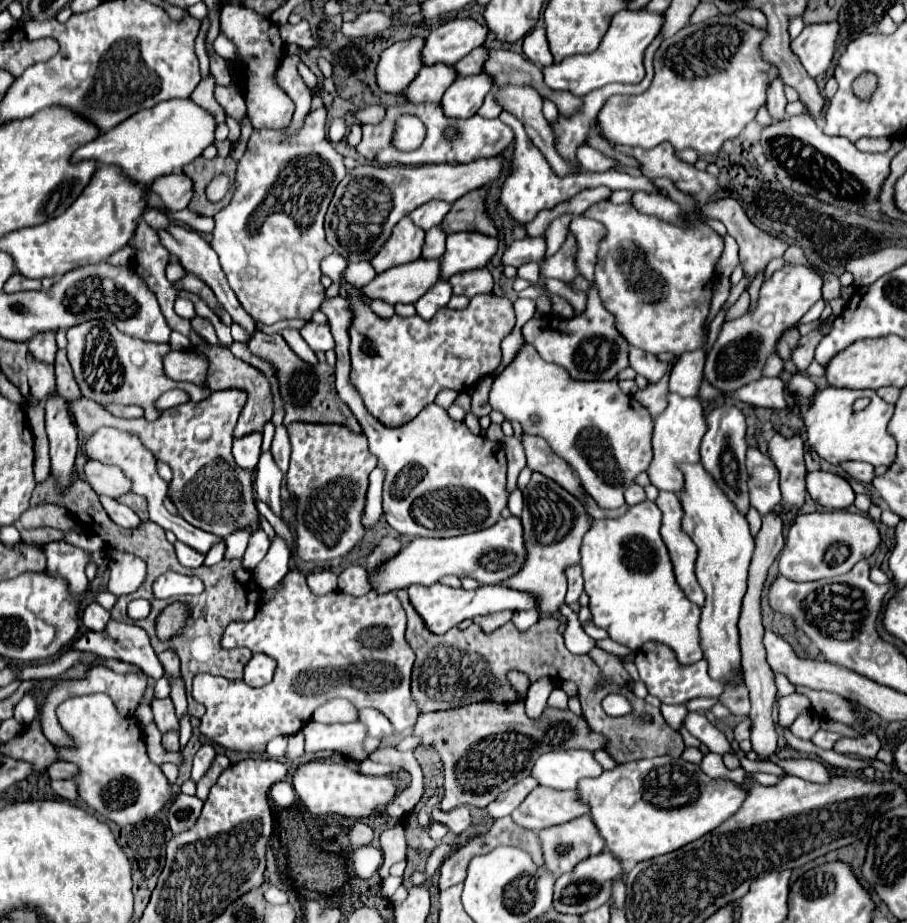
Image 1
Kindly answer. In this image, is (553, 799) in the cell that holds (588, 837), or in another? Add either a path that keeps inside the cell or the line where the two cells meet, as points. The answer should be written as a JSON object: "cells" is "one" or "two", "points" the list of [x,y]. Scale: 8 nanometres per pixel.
{"cells":"two","points":[[538,832],[541,832],[543,829],[548,829],[549,827],[554,827],[557,825],[568,823],[573,819],[581,817],[581,815],[590,814]]}

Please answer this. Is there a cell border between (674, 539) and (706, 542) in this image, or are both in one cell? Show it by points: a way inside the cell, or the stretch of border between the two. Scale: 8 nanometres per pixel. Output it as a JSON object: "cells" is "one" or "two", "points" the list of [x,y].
{"cells":"two","points":[[678,493],[683,512],[681,531],[686,533],[697,546],[695,573],[698,584],[701,585],[706,595],[705,606],[702,608]]}

